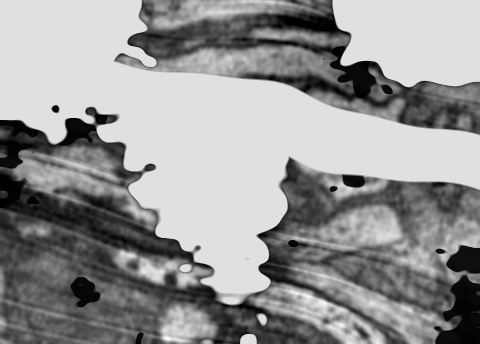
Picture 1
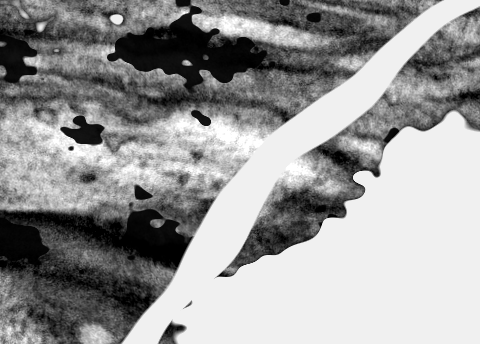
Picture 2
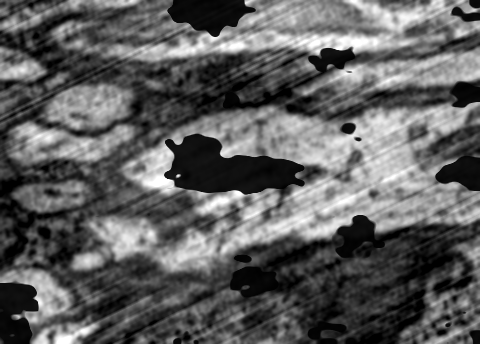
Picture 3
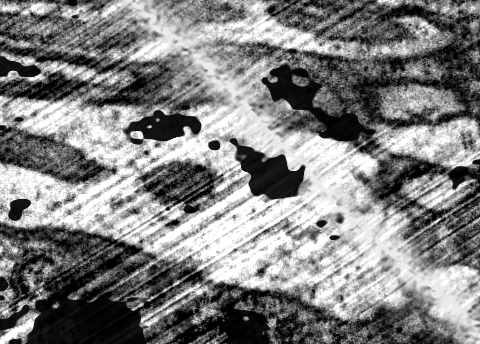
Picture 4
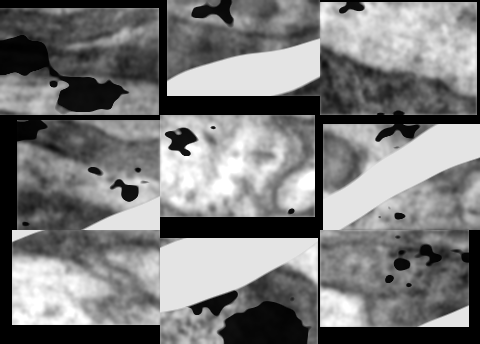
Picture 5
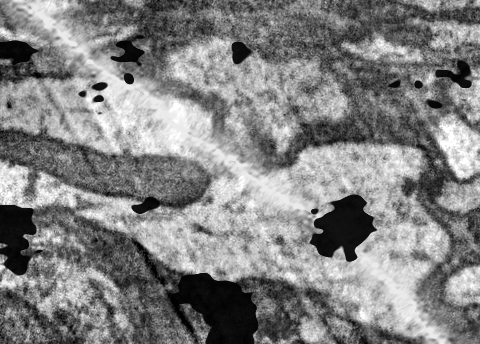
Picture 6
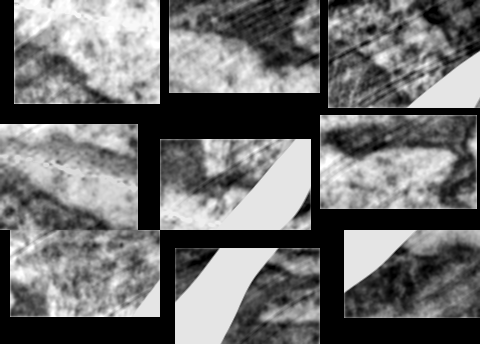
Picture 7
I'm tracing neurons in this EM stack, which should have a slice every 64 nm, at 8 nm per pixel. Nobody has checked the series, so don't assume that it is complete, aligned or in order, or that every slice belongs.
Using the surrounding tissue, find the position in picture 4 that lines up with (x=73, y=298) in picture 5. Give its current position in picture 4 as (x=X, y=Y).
(x=367, y=184)

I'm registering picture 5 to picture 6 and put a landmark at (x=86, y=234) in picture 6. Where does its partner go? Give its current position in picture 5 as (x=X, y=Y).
(x=86, y=209)

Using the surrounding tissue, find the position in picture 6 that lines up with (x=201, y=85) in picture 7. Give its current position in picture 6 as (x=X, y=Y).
(x=63, y=125)

